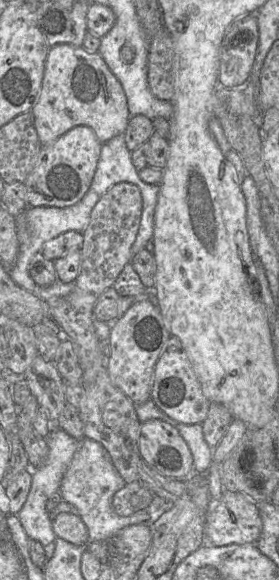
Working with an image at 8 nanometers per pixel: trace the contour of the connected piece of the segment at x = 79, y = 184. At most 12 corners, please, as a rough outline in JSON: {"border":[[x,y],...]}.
{"border":[[79,125],[42,146],[28,206],[66,207],[91,184],[101,145]]}

